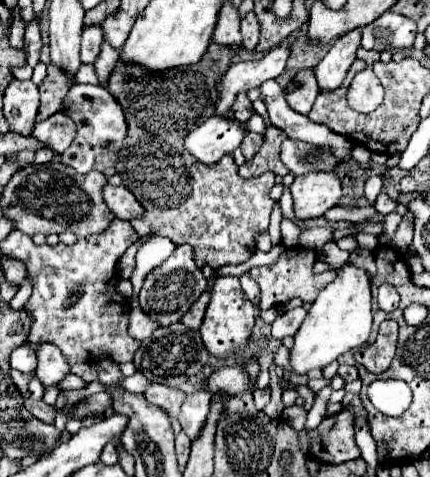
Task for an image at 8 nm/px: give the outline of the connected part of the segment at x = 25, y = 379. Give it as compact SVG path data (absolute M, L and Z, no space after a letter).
M12 369L12 371L10 371L10 377L12 377L12 381L16 383L16 387L20 389L20 393L24 395L24 393L28 391L28 383L30 383L32 375L26 375L26 373L18 373L16 369Z

